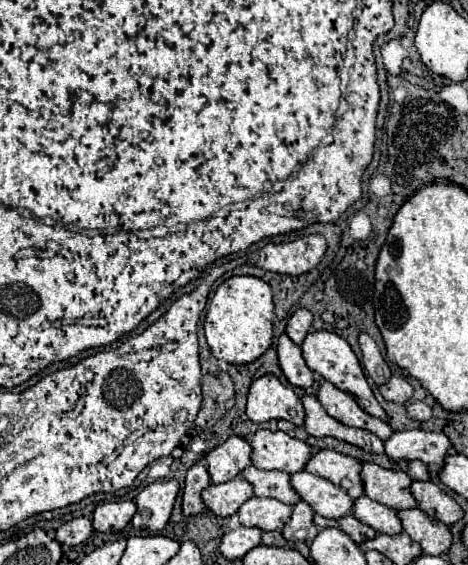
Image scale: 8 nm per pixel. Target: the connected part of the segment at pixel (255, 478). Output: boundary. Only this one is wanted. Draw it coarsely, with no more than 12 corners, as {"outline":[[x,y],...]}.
{"outline":[[247,466],[241,476],[253,496],[269,496],[293,506],[299,496],[281,470]]}

